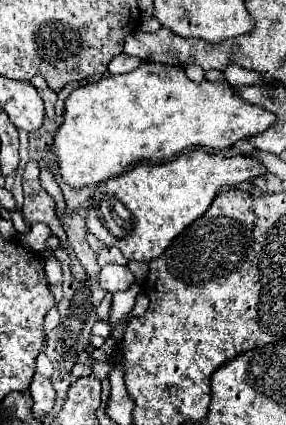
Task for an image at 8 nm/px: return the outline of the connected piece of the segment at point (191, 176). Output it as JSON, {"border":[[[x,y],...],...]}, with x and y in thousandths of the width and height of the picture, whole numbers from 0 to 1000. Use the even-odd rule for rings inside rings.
{"border":[[[678,348],[566,386],[483,386],[455,405],[329,442],[301,536],[357,574],[406,579],[441,612],[524,616],[566,602],[594,569],[727,494],[776,438],[867,428],[930,405],[930,391],[895,372],[776,372],[706,348]]]}

